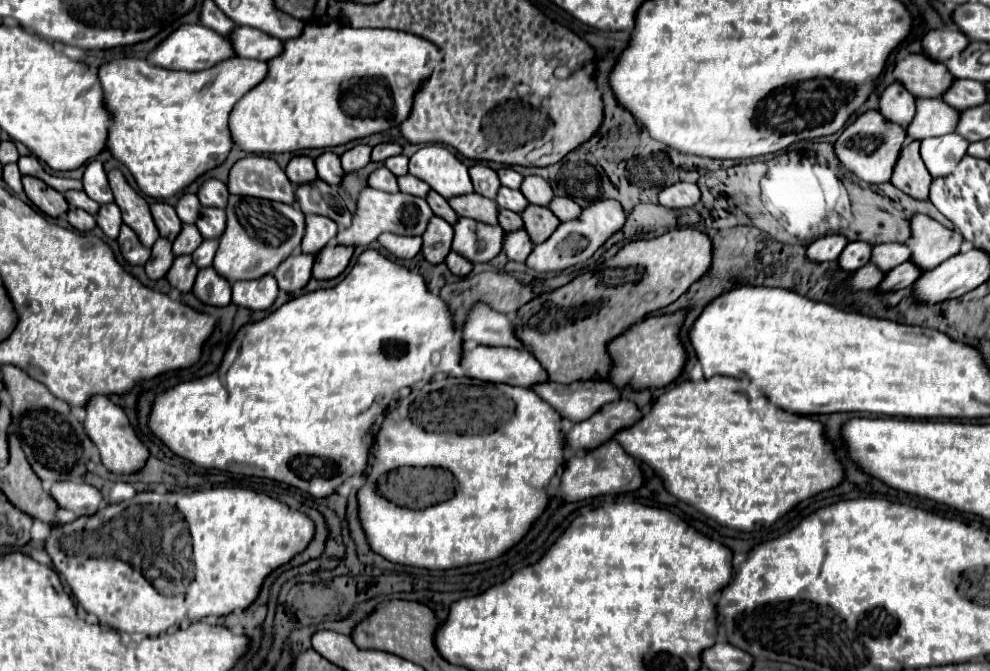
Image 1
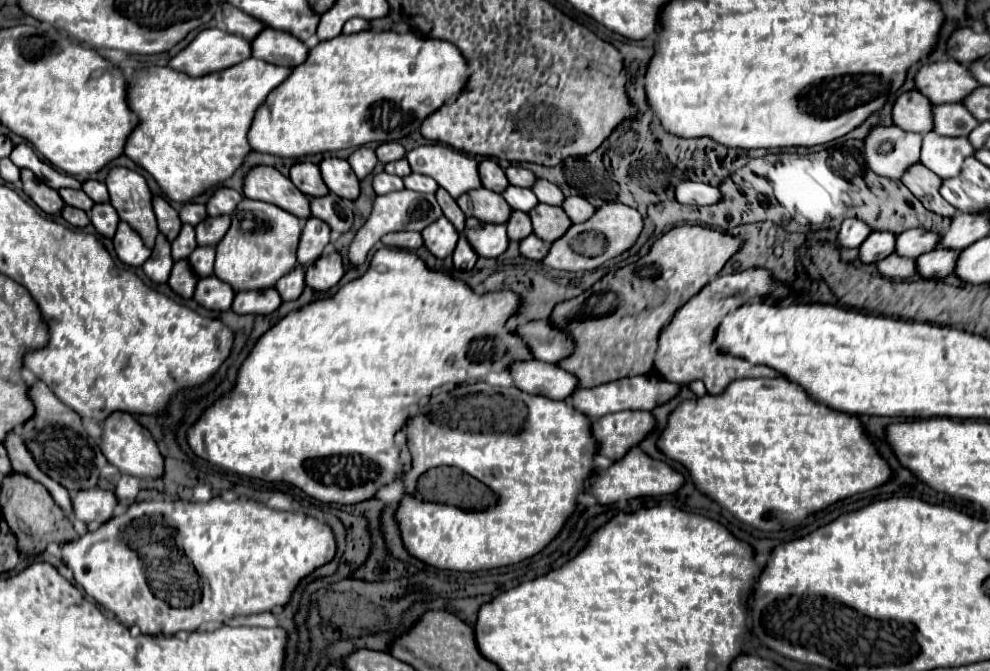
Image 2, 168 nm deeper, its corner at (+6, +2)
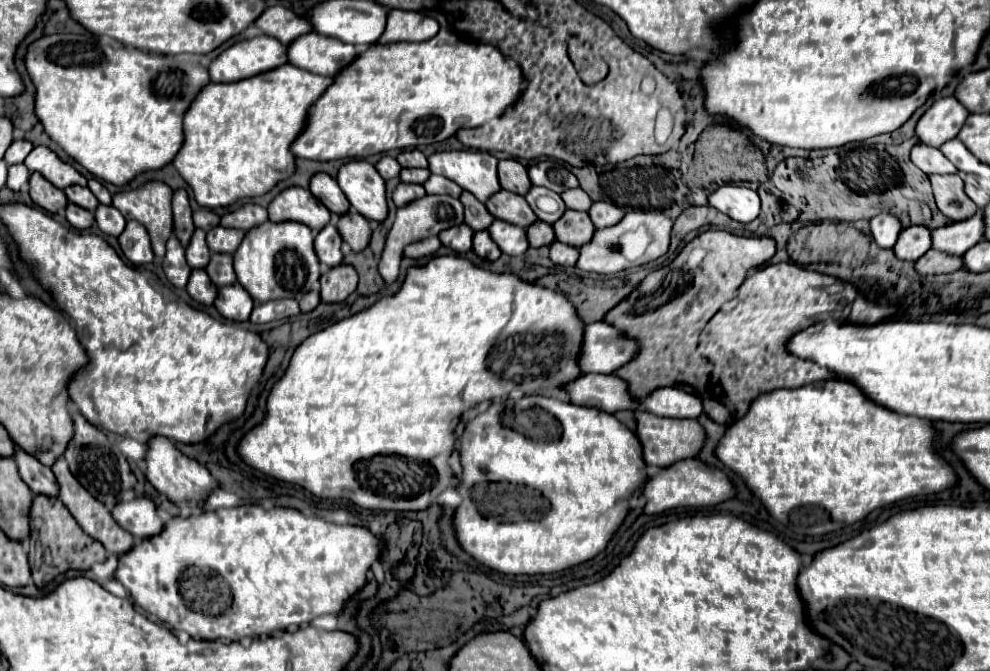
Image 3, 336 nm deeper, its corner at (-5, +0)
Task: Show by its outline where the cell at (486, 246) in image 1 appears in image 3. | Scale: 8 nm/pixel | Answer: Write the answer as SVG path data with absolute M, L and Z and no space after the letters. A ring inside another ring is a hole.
M493 220L493 226L489 226L487 232L489 232L489 236L493 238L493 242L501 248L503 254L521 256L521 254L529 248L525 230L519 228L519 226L513 226L513 224L509 224L509 222Z

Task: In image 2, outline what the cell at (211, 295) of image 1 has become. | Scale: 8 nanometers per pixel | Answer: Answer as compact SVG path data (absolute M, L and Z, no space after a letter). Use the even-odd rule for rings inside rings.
M208 276L208 278L200 278L198 286L196 286L196 294L194 300L214 312L226 312L232 306L234 300L234 290L230 288L230 284L218 280L216 276Z

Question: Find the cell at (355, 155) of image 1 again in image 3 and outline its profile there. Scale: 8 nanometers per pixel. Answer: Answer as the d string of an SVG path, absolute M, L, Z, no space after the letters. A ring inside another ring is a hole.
M383 156L383 158L375 164L375 170L381 174L383 180L389 180L389 178L399 176L401 166L399 166L399 162L397 162L395 158L391 158L391 156Z

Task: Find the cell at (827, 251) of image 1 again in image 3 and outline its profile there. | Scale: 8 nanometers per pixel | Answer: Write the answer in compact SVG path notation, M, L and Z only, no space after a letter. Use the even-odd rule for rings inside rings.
M879 214L871 218L869 228L871 228L871 238L877 242L879 248L893 248L893 242L901 232L899 220L891 214Z

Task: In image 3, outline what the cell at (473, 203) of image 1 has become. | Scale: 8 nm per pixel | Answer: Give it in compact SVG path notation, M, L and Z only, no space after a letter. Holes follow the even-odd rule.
M499 190L485 202L485 206L497 220L505 220L505 222L521 226L521 228L527 228L537 220L537 216L533 214L533 210L525 202L525 198L519 194L513 194L513 192Z

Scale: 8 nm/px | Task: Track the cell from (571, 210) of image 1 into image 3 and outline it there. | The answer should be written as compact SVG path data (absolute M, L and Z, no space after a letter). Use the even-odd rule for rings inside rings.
M593 202L593 206L589 208L589 218L593 220L595 228L607 228L613 226L615 222L619 222L623 218L623 210L619 206L615 206L613 202Z

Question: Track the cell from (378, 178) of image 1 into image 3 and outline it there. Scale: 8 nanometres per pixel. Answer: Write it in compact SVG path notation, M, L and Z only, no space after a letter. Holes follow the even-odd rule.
M401 182L393 190L393 202L397 206L403 206L405 202L411 202L413 198L421 198L421 196L425 196L425 190L423 190L421 184L405 184L405 182Z

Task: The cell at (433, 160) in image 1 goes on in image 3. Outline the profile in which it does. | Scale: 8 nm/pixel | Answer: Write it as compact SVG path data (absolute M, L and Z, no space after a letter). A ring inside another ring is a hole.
M435 152L427 160L431 174L453 180L463 190L471 192L479 202L485 202L491 194L501 190L497 180L497 158L493 158L489 152Z

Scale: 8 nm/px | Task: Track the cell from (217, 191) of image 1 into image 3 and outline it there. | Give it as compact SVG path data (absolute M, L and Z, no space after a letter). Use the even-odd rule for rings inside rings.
M243 204L233 212L227 212L221 216L221 226L225 228L241 228L249 230L261 222L267 220L267 210L259 204Z

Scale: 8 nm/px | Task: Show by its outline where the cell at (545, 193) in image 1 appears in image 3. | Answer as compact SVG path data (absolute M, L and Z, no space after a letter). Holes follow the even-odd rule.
M569 188L569 190L565 190L561 194L561 198L563 198L565 206L571 208L571 210L583 210L583 212L587 212L589 206L593 204L593 200L589 200L589 196L581 188Z

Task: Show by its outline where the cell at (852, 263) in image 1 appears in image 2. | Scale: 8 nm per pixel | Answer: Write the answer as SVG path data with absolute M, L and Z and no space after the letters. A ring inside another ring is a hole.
M872 232L866 242L860 246L860 260L872 264L894 254L894 236L892 232Z

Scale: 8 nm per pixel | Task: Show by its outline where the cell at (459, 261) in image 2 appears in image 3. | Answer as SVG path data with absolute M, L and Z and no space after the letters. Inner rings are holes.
M475 232L475 236L473 236L473 252L479 258L487 260L487 262L493 262L493 260L497 260L501 256L497 244L489 238L487 232Z

